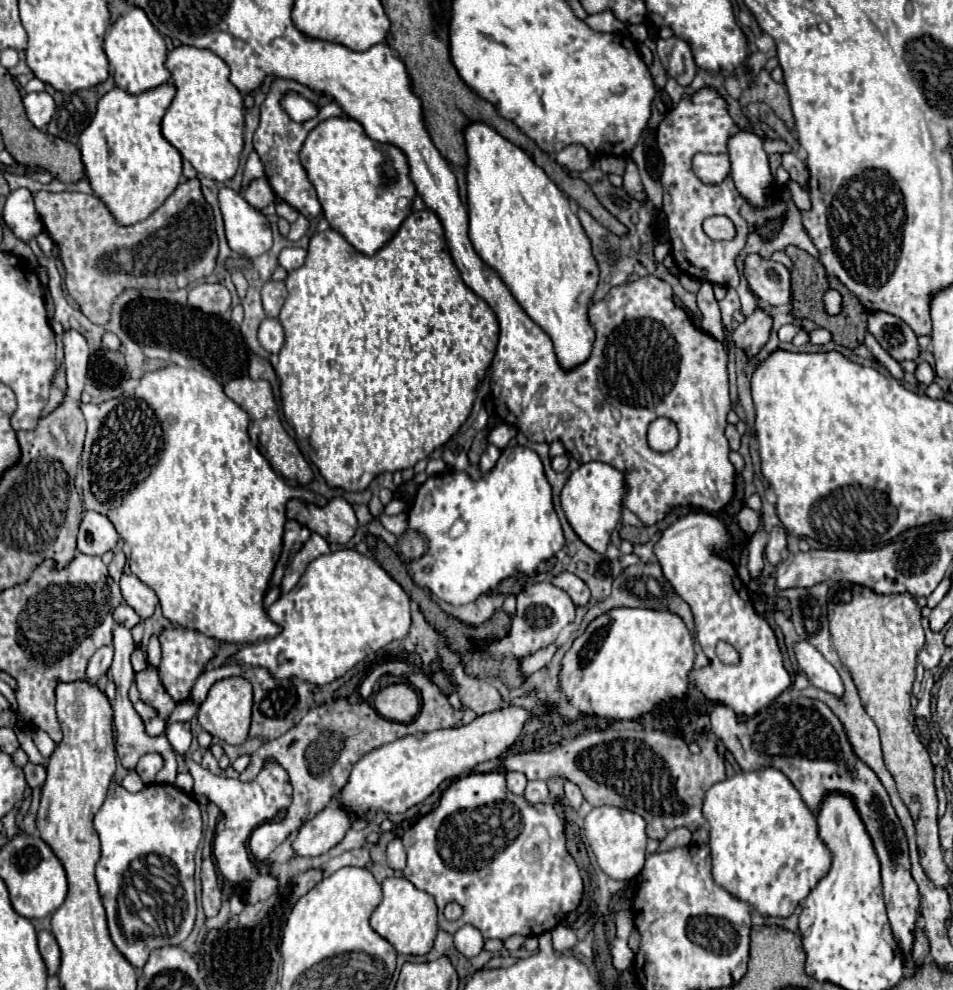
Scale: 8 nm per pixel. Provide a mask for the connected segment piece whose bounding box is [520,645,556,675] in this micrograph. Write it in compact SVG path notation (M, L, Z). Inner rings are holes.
M550 645L548 649L544 649L544 651L540 651L540 653L530 655L528 659L524 659L524 661L520 663L520 673L522 673L522 675L532 675L532 673L536 673L538 669L546 667L546 665L550 663L550 659L552 659L554 651L556 651L556 645Z

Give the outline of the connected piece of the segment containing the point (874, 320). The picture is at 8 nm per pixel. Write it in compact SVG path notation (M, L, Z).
M884 311L870 313L868 331L876 337L876 341L894 357L896 361L916 361L920 355L918 337L900 317L894 317Z

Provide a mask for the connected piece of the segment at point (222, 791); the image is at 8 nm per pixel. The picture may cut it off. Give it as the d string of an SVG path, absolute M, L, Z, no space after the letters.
M186 757L186 763L190 769L190 775L194 777L194 791L202 791L202 795L206 795L212 803L216 803L226 819L224 831L216 833L214 847L212 847L218 871L230 883L248 883L246 891L242 893L242 899L246 903L258 903L262 899L268 899L270 895L276 893L280 883L278 883L278 877L260 873L256 861L250 857L248 839L256 827L272 821L282 807L290 807L292 787L288 783L288 777L284 775L284 769L278 767L276 763L268 763L254 781L242 783L240 779L216 777L210 771L202 769L198 763L194 763L190 757Z

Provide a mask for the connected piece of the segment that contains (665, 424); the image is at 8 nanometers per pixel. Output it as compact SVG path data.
M656 419L648 427L648 445L652 451L672 451L678 445L678 429L670 419Z

